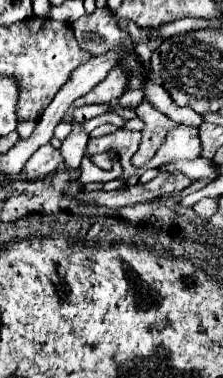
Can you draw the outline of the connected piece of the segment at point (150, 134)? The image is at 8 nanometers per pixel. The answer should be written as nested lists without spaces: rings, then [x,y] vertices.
[[[142,101],[140,107],[136,109],[136,115],[144,121],[144,129],[142,129],[142,139],[138,151],[132,157],[132,163],[136,167],[142,167],[144,163],[148,163],[156,151],[160,149],[160,145],[164,143],[166,135],[176,127],[176,123],[164,115],[162,111],[158,111],[150,101]]]

